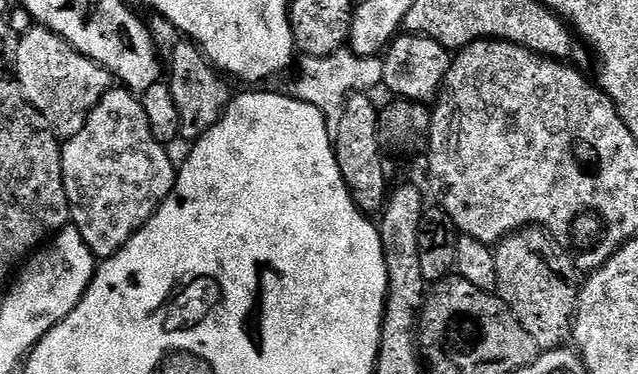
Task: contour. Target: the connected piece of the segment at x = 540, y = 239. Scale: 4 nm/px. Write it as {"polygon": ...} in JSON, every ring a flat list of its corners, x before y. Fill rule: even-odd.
{"polygon":[[531,227,519,229,518,232,511,233,509,237,498,242,494,249,494,258,496,259,496,279,498,280,496,292,503,303,511,311,517,313,518,321,524,327,524,331,528,331,528,335,532,335,539,350,563,348,571,340,574,314,578,311,580,270,574,264,573,257,556,244,551,233,547,233,545,229]]}

